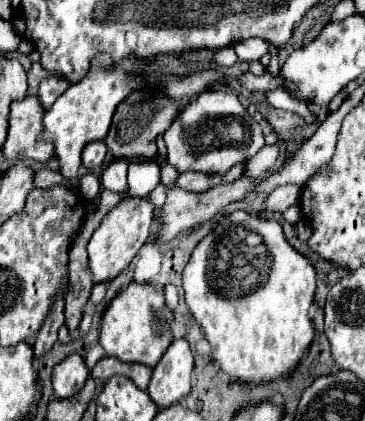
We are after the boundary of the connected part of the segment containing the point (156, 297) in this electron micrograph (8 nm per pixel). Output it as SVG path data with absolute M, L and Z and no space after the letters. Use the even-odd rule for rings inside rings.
M129 283L105 309L101 319L101 347L107 355L117 357L125 363L143 363L147 367L155 367L173 335L169 331L169 323L173 321L173 313L165 305L165 297L161 289L155 289L147 283Z

